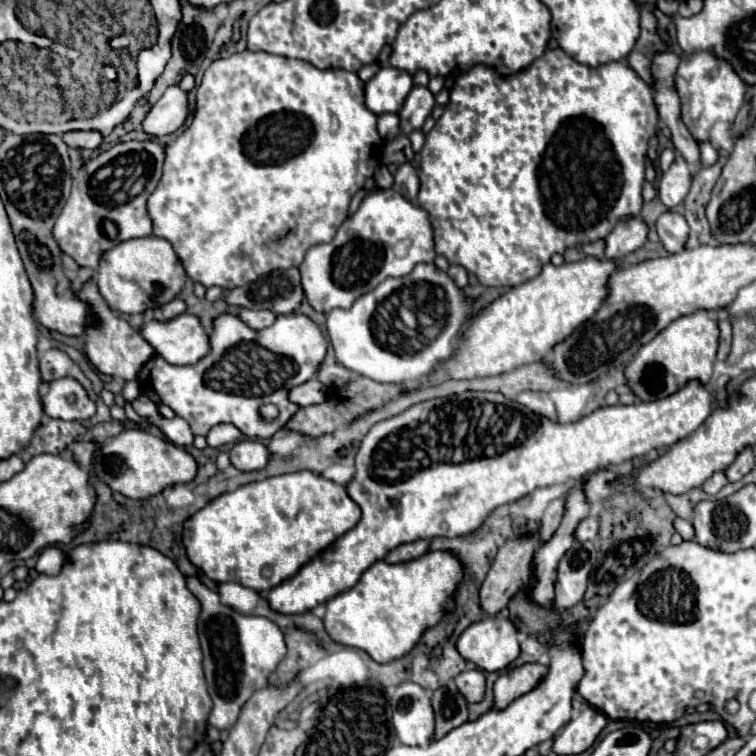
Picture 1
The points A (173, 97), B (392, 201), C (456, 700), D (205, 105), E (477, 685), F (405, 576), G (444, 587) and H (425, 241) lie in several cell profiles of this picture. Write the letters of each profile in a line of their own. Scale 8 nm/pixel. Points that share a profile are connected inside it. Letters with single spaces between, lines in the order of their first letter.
A
B H
C
D
E
F G

